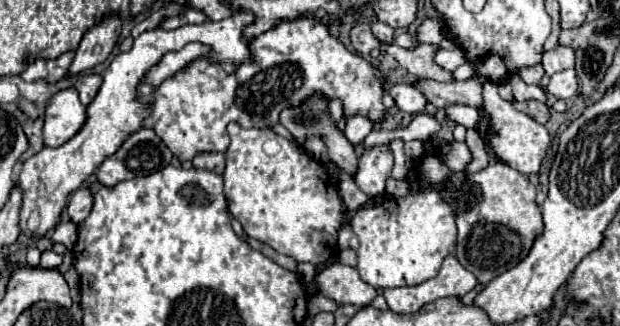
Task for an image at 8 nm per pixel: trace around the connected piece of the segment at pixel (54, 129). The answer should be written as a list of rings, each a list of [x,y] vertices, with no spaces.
[[[73,87],[55,93],[45,111],[43,127],[45,145],[47,147],[63,145],[83,127],[85,119],[87,119],[85,105],[81,105],[79,93]]]

